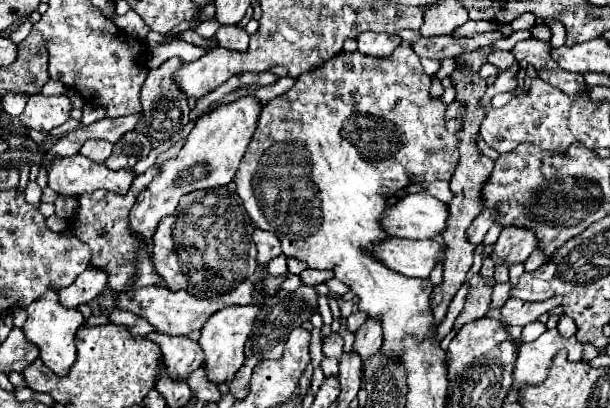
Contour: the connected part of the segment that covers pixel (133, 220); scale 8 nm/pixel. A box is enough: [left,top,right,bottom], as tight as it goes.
[128,96,262,246]

